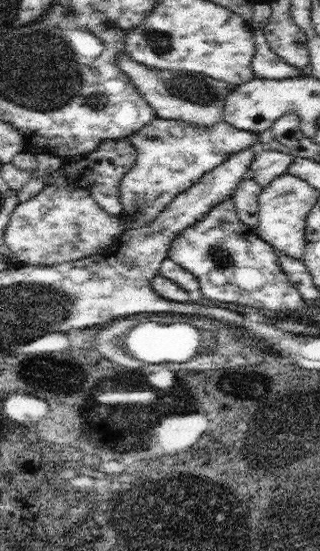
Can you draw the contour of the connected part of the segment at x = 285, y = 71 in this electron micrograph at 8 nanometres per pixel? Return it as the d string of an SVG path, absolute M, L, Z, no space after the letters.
M254 29L255 53L252 72L257 78L284 80L286 78L303 77L301 70L288 65L270 47L265 39L263 29Z

